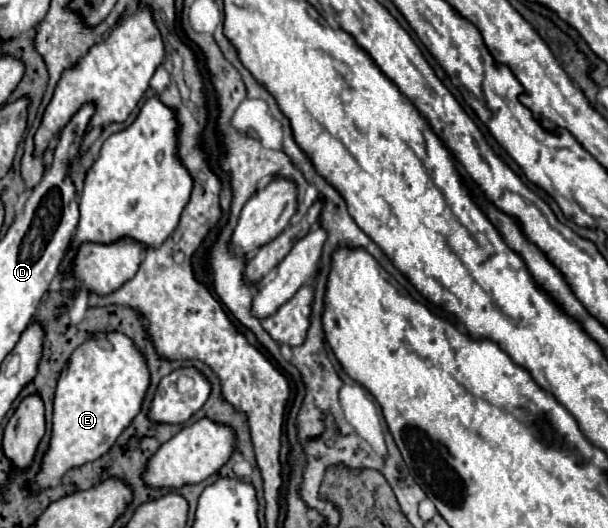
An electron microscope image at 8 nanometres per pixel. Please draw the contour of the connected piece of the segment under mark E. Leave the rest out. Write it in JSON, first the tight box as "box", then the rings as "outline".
{"box":[36,330,150,490],"outline":[[[116,330],[96,332],[82,346],[78,346],[58,378],[52,440],[44,456],[42,470],[36,476],[36,490],[42,486],[60,484],[66,470],[106,454],[116,438],[140,414],[148,386],[150,370],[146,358],[126,334]]]}

